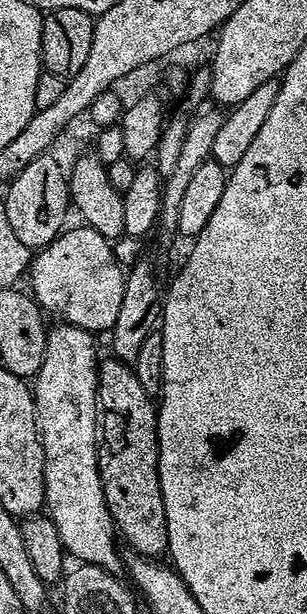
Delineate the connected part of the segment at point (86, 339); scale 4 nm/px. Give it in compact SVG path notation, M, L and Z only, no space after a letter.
M56 323L47 333L47 345L45 346L45 362L41 362L41 370L33 377L33 395L35 398L35 422L39 426L39 434L43 442L43 453L45 454L45 505L46 515L57 526L57 534L61 534L64 553L68 557L76 556L76 561L84 564L92 564L106 572L115 574L119 568L119 548L115 545L117 541L117 529L113 518L109 514L109 506L105 502L103 483L99 473L99 415L97 414L97 386L99 385L99 370L97 367L97 355L95 356L96 337L86 332L84 328L78 328L72 324Z

